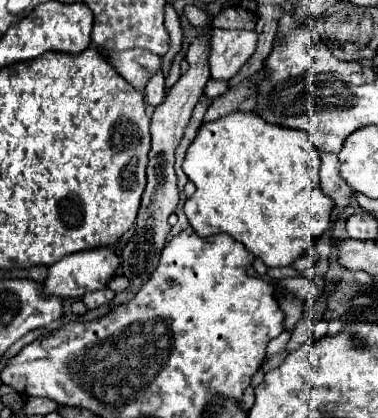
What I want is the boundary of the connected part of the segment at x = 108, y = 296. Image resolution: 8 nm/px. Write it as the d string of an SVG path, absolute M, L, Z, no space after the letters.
M105 287L105 289L101 289L101 291L85 293L85 297L83 297L83 303L87 305L87 309L97 309L97 307L101 307L101 305L109 303L113 297L115 297L115 291L111 291L109 287Z

